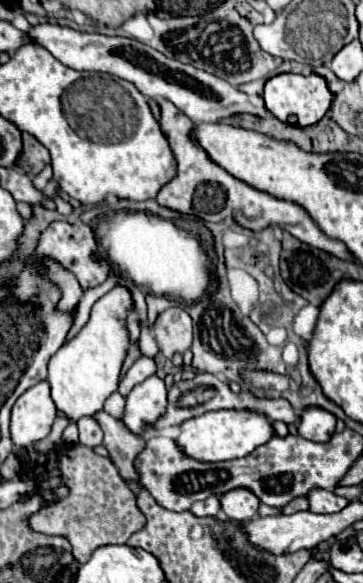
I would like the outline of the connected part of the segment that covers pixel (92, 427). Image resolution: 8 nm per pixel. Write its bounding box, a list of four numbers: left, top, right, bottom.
[77,417,103,447]

